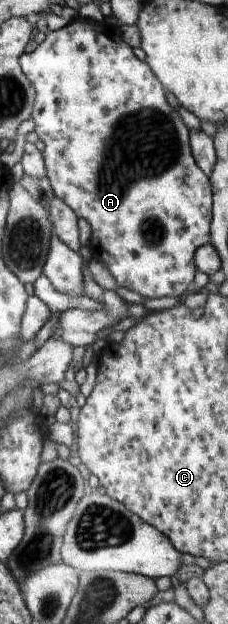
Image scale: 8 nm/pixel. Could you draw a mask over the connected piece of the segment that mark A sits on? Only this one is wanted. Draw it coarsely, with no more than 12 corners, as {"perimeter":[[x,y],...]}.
{"perimeter":[[119,26],[19,59],[54,194],[118,286],[210,242],[189,130]]}

